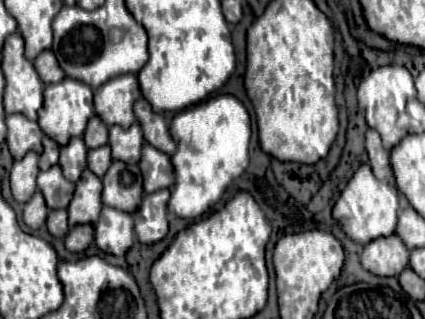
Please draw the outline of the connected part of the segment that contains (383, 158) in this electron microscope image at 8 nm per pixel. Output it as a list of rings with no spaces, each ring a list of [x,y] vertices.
[[[376,130],[366,132],[366,152],[370,156],[370,166],[376,174],[376,178],[390,178],[392,168],[390,168],[390,152],[382,148],[380,134]]]

